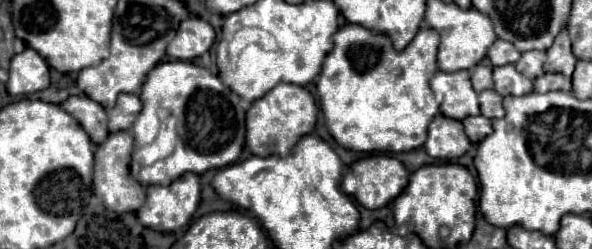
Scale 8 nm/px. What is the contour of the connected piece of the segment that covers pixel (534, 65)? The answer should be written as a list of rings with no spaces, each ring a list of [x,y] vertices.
[[[529,50],[529,52],[523,52],[521,58],[517,60],[515,68],[525,74],[527,78],[537,78],[539,74],[543,74],[543,64],[545,64],[547,56],[543,50]]]

